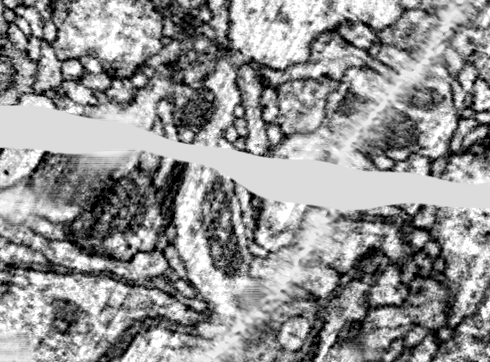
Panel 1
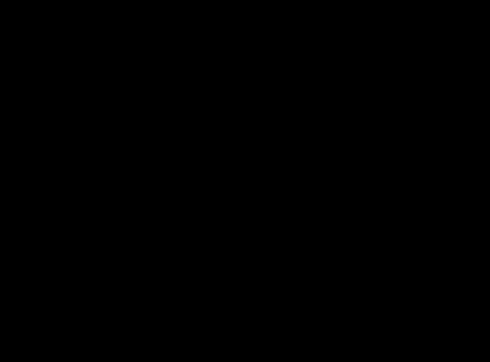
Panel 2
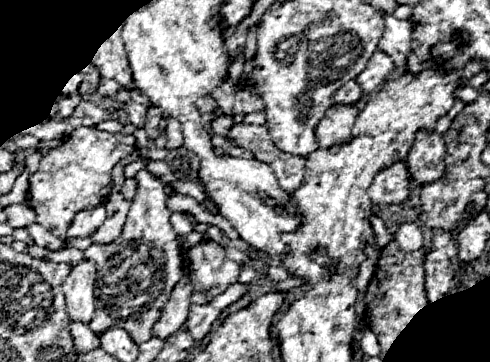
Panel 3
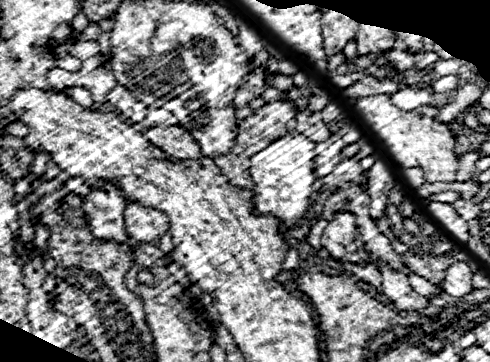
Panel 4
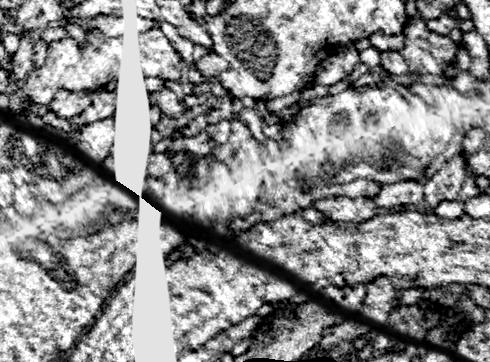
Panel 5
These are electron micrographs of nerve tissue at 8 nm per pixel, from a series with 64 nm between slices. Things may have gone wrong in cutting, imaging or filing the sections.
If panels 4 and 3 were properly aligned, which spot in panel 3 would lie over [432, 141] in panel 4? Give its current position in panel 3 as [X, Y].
[55, 192]

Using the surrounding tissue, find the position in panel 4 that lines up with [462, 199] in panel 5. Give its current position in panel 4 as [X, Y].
[76, 78]

